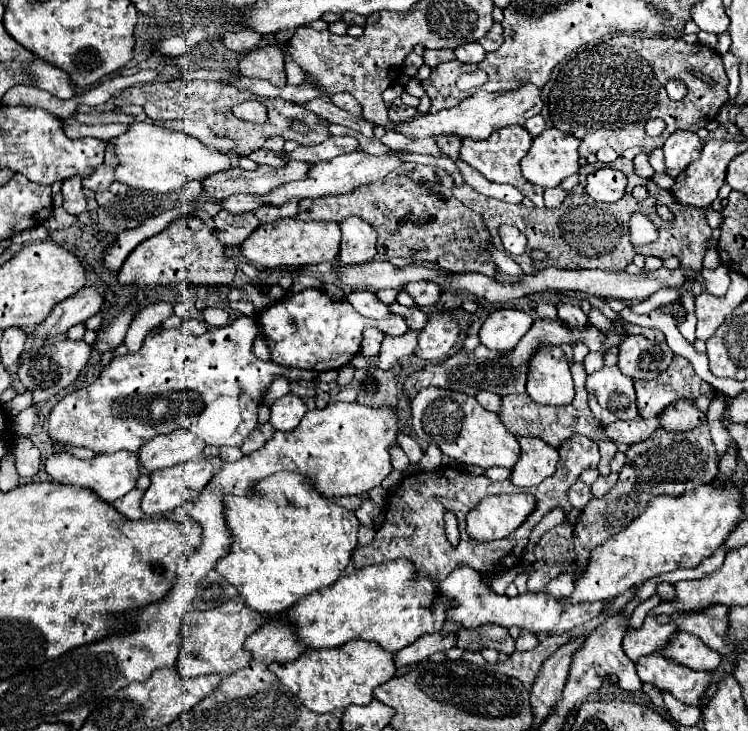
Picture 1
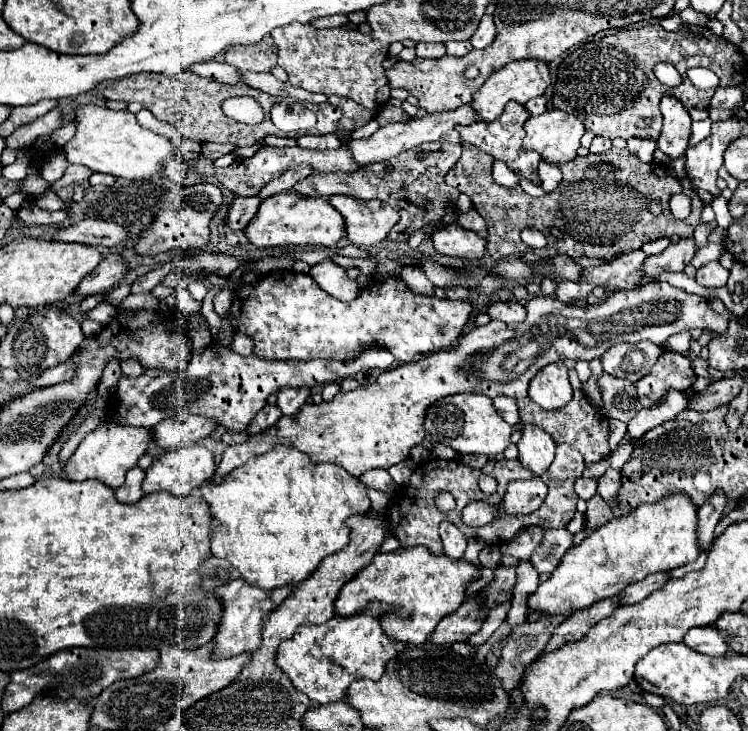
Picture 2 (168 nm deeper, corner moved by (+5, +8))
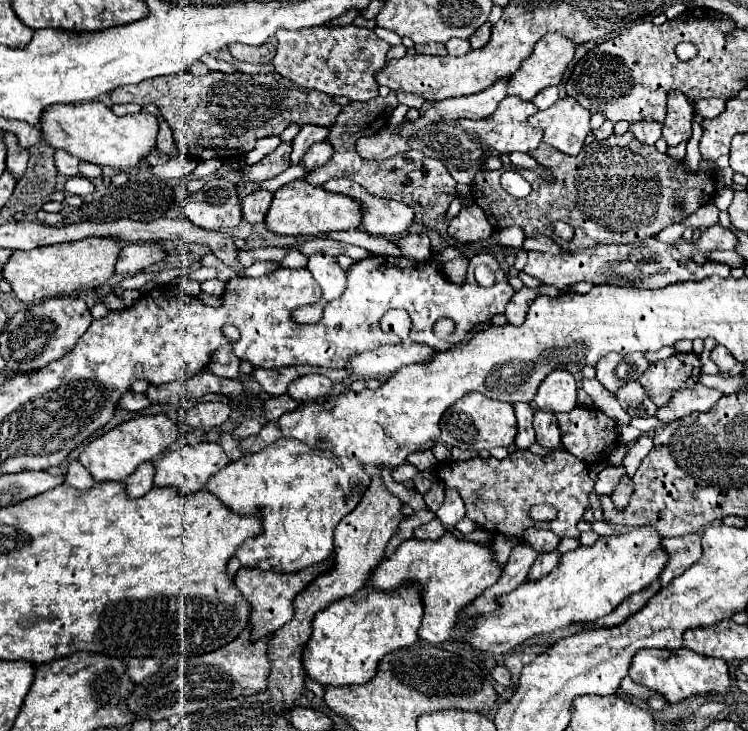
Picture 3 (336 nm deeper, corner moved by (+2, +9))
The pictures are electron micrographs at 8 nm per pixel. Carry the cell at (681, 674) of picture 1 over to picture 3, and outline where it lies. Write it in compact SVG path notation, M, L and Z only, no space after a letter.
M688 648L680 650L642 650L636 652L628 676L654 692L662 692L668 702L680 702L682 698L696 696L696 694L708 694L708 692L726 692L730 688L730 674L728 664L720 658L700 656Z

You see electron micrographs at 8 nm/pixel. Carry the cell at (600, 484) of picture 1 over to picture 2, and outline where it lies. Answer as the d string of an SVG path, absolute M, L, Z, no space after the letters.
M607 469L605 475L599 477L597 493L599 493L603 499L615 499L619 487L621 487L621 475L619 475L619 471Z

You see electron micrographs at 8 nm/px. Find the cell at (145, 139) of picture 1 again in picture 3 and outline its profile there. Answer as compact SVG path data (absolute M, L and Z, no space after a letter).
M86 102L46 108L40 116L40 130L52 148L66 150L68 154L84 162L100 164L104 168L120 172L138 166L144 156L156 146L158 122L152 114L138 112L128 116L116 116L102 102Z

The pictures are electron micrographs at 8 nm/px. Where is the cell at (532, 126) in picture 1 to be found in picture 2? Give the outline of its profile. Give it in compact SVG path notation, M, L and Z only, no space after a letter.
M535 97L535 99L531 99L531 101L527 101L527 103L525 103L525 107L527 107L529 115L533 115L533 117L543 115L543 113L545 113L545 105L547 105L545 97Z

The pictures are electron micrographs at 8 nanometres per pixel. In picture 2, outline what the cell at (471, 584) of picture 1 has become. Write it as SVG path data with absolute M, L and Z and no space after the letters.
M443 521L439 531L441 531L441 541L445 545L445 555L449 555L451 559L463 559L463 553L467 547L465 535L449 521Z

